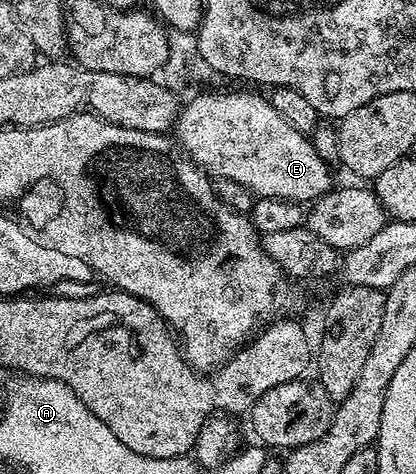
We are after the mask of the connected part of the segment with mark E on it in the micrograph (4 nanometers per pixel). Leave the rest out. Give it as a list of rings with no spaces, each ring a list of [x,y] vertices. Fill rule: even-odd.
[[[225,91],[222,95],[197,95],[186,107],[184,104],[178,110],[176,131],[175,139],[181,150],[206,175],[218,175],[218,180],[237,182],[254,196],[285,199],[287,202],[309,205],[330,190],[331,168],[312,147],[310,136],[295,129],[295,125],[283,121],[283,117],[275,113],[275,109],[264,94],[248,95],[245,91]]]

